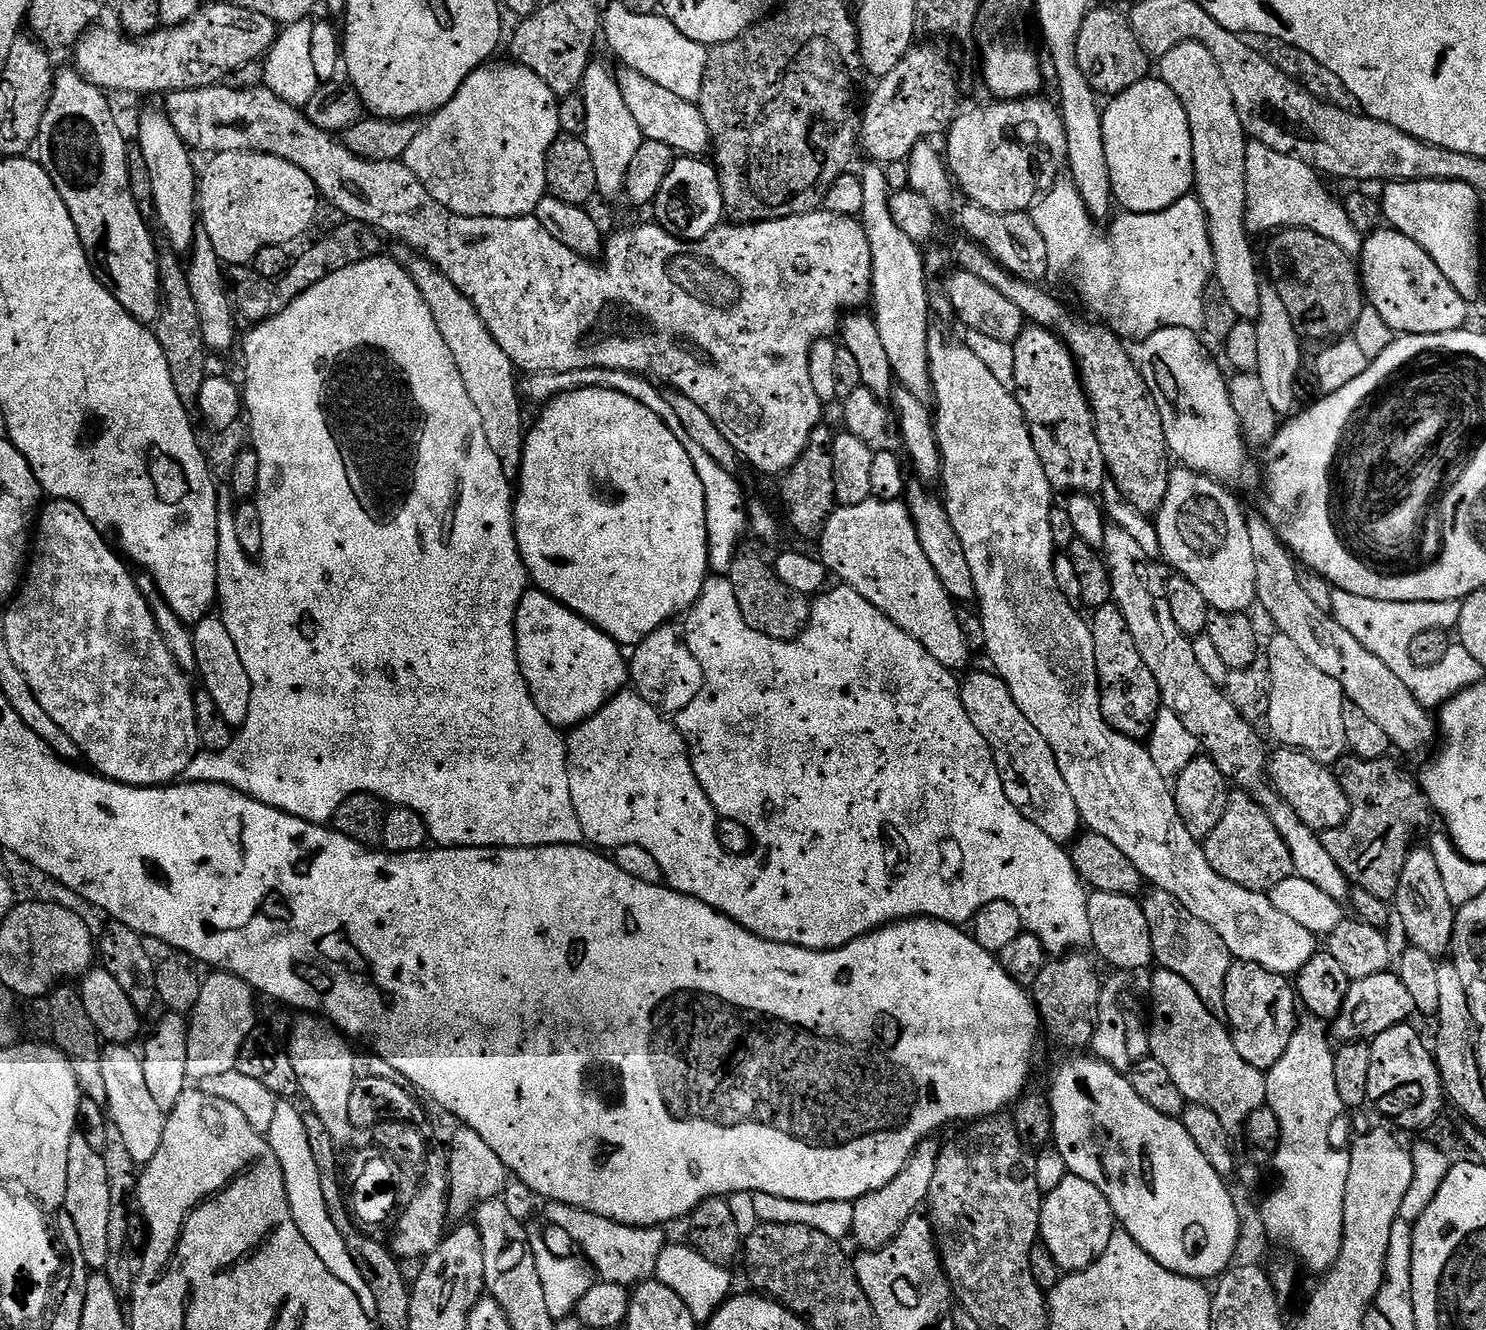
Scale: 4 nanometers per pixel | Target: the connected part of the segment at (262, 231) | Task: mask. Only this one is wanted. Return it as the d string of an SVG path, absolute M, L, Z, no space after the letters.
M217 152L209 160L212 161L205 168L202 168L198 176L198 216L202 221L202 230L210 238L210 243L214 246L218 258L225 265L251 265L254 254L258 254L258 250L262 250L266 246L274 246L275 244L291 245L291 240L298 239L315 222L316 211L319 210L320 204L322 205L322 197L317 192L314 182L310 178L310 174L306 174L306 170L298 170L298 166L294 166L290 162L286 162L277 156L267 156L265 152Z

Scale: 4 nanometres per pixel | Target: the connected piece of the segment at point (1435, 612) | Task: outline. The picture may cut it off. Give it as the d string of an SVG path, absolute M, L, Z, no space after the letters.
M1339 590L1332 593L1333 618L1338 626L1354 634L1374 658L1379 658L1384 665L1412 692L1420 685L1422 668L1415 665L1410 658L1410 642L1418 634L1426 630L1439 628L1452 630L1459 625L1462 614L1462 603L1459 600L1429 600L1427 602L1409 602L1407 600L1379 600L1378 598L1358 598L1358 594L1350 594Z

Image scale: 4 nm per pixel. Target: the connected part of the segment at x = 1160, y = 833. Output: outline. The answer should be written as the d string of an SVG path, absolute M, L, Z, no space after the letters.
M933 331L928 337L928 357L930 358L930 374L932 375L936 441L940 444L940 458L942 461L942 485L944 484L942 499L944 508L950 514L950 522L954 522L954 530L958 533L958 539L962 542L962 550L966 550L966 562L970 562L970 570L974 574L975 603L980 604L978 615L982 622L982 630L986 630L984 652L986 657L988 656L989 662L993 664L989 665L994 669L996 675L1004 679L1010 694L1014 694L1014 702L1018 702L1018 710L1022 710L1022 714L1026 714L1026 718L1030 718L1034 730L1038 730L1038 734L1042 734L1042 738L1046 738L1046 742L1050 742L1050 750L1054 750L1058 770L1062 770L1062 778L1066 778L1066 786L1070 786L1070 798L1074 798L1074 802L1080 811L1083 827L1087 831L1102 834L1102 838L1110 838L1110 842L1114 842L1114 846L1118 846L1118 850L1122 850L1122 854L1126 854L1126 858L1130 858L1130 862L1134 862L1134 866L1152 888L1160 888L1166 894L1178 898L1178 902L1182 902L1182 906L1186 906L1186 910L1190 910L1190 914L1194 914L1194 918L1202 918L1202 922L1206 922L1206 926L1218 930L1222 942L1226 942L1230 954L1236 960L1254 962L1279 976L1295 977L1296 973L1302 970L1302 966L1306 966L1306 962L1310 962L1310 958L1316 956L1318 937L1310 930L1306 930L1306 926L1298 926L1298 922L1293 922L1290 914L1280 913L1274 907L1271 895L1246 890L1242 886L1222 878L1222 874L1218 874L1214 870L1214 866L1210 866L1210 862L1206 862L1206 854L1201 841L1195 840L1190 834L1190 830L1186 830L1186 826L1178 814L1176 797L1170 787L1169 777L1163 776L1159 772L1158 766L1154 766L1154 758L1148 753L1147 747L1141 741L1131 740L1129 736L1118 734L1104 720L1104 715L1100 709L1100 679L1094 662L1094 638L1092 637L1089 621L1085 617L1083 620L1076 613L1078 611L1077 605L1070 603L1066 598L1066 594L1062 594L1062 590L1058 590L1054 578L1054 562L1058 555L1058 550L1050 538L1050 514L1054 507L1054 501L1052 501L1054 490L1046 478L1046 470L1038 458L1038 450L1034 450L1034 442L1030 438L1028 423L1018 406L1015 395L1009 388L1002 386L1002 382L998 382L998 378L994 378L994 374L990 374L990 369L978 359L974 354L974 350L968 348L967 343L951 344L950 341L944 340L942 333Z

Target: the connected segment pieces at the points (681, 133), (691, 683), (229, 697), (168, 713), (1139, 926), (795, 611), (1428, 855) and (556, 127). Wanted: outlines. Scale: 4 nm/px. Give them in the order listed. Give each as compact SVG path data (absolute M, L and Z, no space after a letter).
M621 67L616 72L616 81L622 90L622 98L626 98L626 106L629 107L630 114L634 114L634 122L638 122L638 130L642 130L645 140L663 142L677 154L683 154L688 158L700 158L705 155L704 151L709 151L712 135L706 126L706 118L702 118L699 103L686 98L678 98L678 94L672 93L671 90L665 90L663 86L658 86L658 82L650 82L650 78L642 78L642 74L626 67Z
M672 626L654 630L654 634L635 645L633 652L636 653L630 656L631 687L661 714L675 714L690 706L704 685L700 664L695 661L694 654L690 654L685 637L677 629L676 632Z
M209 614L198 621L192 628L192 645L196 659L196 672L202 683L203 691L214 698L222 718L234 730L246 722L246 714L250 714L250 674L246 674L246 666L242 666L242 657L234 647L234 638L230 638L230 630L215 615Z
M52 500L51 502L45 503L43 507L41 507L38 513L38 519L34 525L34 539L30 544L30 559L26 564L26 579L21 583L16 595L12 597L10 603L7 605L6 611L8 611L8 613L3 613L2 616L2 619L6 622L6 646L10 646L10 655L14 658L14 666L18 666L18 670L22 670L22 678L26 678L26 682L30 682L30 690L34 690L34 698L38 698L38 706L42 706L42 710L46 710L46 714L50 714L50 718L54 718L54 722L58 722L58 726L62 726L62 730L66 730L66 734L70 734L72 741L80 747L81 757L83 757L85 761L88 759L89 762L93 764L89 765L91 765L99 775L103 776L105 780L113 780L119 784L129 784L131 788L168 786L183 777L186 766L190 766L190 762L196 756L197 752L201 751L200 739L198 738L198 726L196 725L196 697L194 695L194 688L188 685L188 680L190 680L189 673L182 671L174 658L174 654L170 654L170 650L166 650L166 646L162 642L162 634L154 622L152 607L148 604L148 600L145 596L140 593L140 587L136 584L136 576L133 575L133 573L128 573L127 567L129 568L129 565L121 559L117 549L93 526L90 522L90 518L86 518L86 514L82 514L82 510L77 504L69 500Z
M1093 891L1088 897L1088 917L1090 944L1096 947L1095 955L1101 961L1104 959L1110 969L1132 974L1153 967L1156 955L1154 942L1150 942L1150 922L1146 922L1143 903L1137 897Z
M746 552L737 554L727 574L734 586L734 598L738 598L738 610L742 610L746 626L775 640L795 640L807 630L808 620L812 617L809 597L798 594L798 590L790 590L786 582L778 579L776 569L769 561L767 564L762 557Z
M1427 847L1418 848L1409 851L1406 866L1402 866L1402 878L1398 878L1394 912L1395 915L1396 912L1400 915L1400 924L1408 935L1407 943L1411 947L1421 948L1432 957L1444 958L1449 955L1452 946L1456 909L1450 902L1450 894L1446 894L1442 874L1434 862L1431 851Z
M489 62L474 69L462 82L458 94L454 94L454 98L450 102L446 102L444 108L440 108L437 112L433 112L431 116L427 117L426 123L421 127L418 134L418 138L414 138L414 142L410 142L410 150L406 150L402 161L414 174L414 178L418 178L418 182L422 182L422 186L426 186L426 190L430 190L430 194L438 202L442 202L442 206L446 206L446 210L466 218L518 218L519 216L532 216L535 213L538 202L542 202L542 198L548 192L547 154L550 153L551 144L561 134L560 123L558 122L560 100L554 94L554 90L550 90L550 86L546 86L546 82L542 82L542 78L538 78L538 74L534 70L530 70L525 64L519 62L496 63Z

